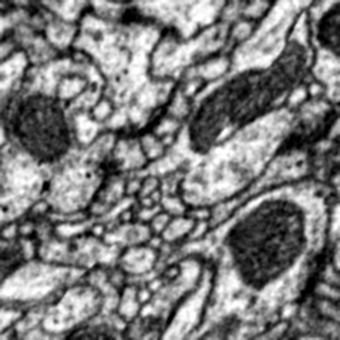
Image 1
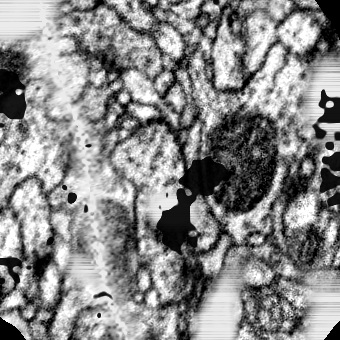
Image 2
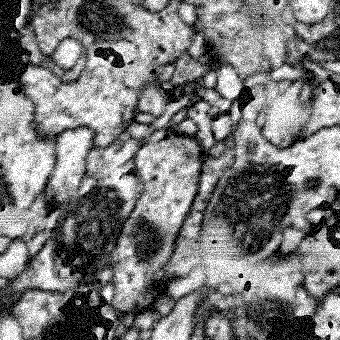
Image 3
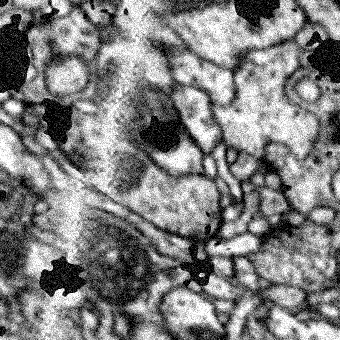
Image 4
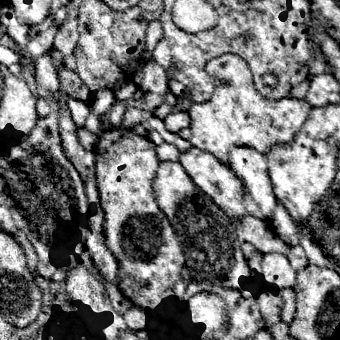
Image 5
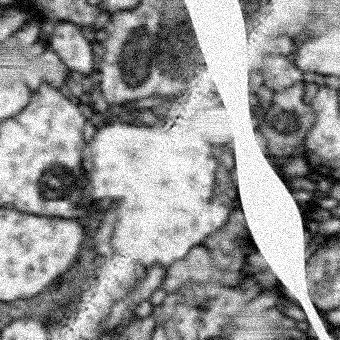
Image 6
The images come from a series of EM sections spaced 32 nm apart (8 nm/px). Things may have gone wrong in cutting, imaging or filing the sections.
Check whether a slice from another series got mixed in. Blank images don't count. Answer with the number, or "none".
6

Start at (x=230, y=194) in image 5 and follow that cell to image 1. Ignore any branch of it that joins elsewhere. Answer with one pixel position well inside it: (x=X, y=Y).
(x=179, y=107)

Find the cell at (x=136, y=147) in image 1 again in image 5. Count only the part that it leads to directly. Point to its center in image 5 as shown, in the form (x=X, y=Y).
(x=176, y=121)

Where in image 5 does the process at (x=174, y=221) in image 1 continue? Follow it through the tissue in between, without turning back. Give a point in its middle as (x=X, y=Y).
(x=80, y=112)

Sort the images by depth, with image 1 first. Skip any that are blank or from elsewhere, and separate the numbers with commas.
1, 2, 3, 4, 5

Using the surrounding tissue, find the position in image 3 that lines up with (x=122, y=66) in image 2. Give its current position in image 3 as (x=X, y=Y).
(x=221, y=54)

